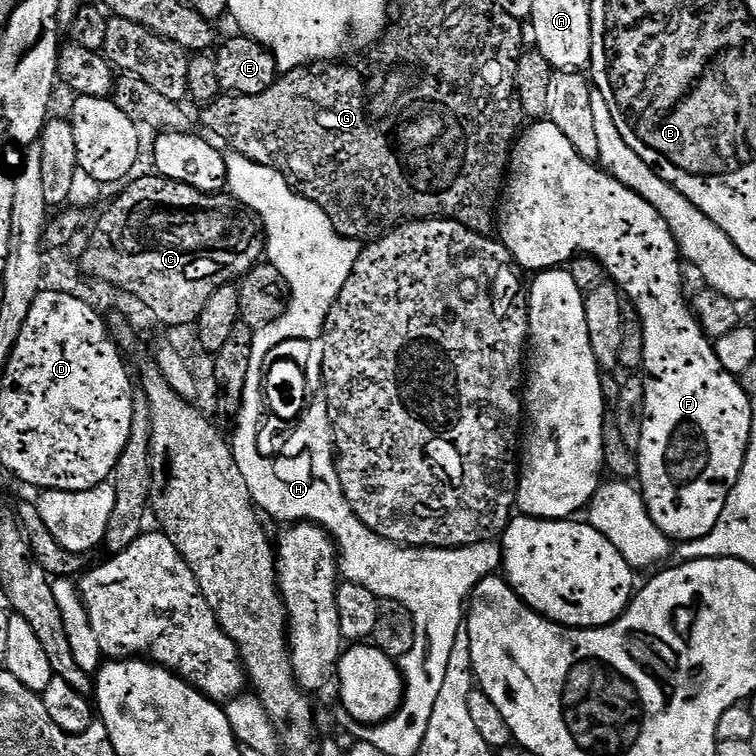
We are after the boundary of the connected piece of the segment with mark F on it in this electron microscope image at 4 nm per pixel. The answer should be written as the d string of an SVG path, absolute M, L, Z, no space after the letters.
M540 118L529 124L532 125L529 128L527 125L519 133L516 143L512 146L512 155L508 162L506 187L502 192L502 220L504 216L502 243L504 248L511 254L517 265L521 264L522 267L529 268L532 274L539 274L549 268L567 265L581 254L593 256L603 266L607 279L615 284L626 297L627 303L635 306L644 327L644 367L642 369L644 375L644 417L642 418L642 438L638 449L638 487L648 507L650 518L654 518L658 530L667 534L669 540L683 542L706 538L710 534L710 530L714 530L714 526L718 526L718 518L722 514L724 503L728 500L730 490L734 490L734 486L738 482L738 474L742 474L742 462L746 458L750 438L754 435L754 428L752 428L753 397L749 396L739 379L728 373L722 366L722 362L718 362L715 343L704 333L704 327L696 320L686 292L684 296L684 280L680 277L680 264L682 265L680 247L676 245L674 234L666 226L662 214L658 214L658 210L654 210L654 206L650 206L650 202L646 202L646 198L642 198L638 194L634 194L634 190L622 186L622 182L615 180L609 172L604 171L593 161L582 158L582 154L578 154L578 150L574 150L574 146L570 146L570 138L566 138L566 134L562 134L562 130L558 130L558 126L554 126L551 120Z

